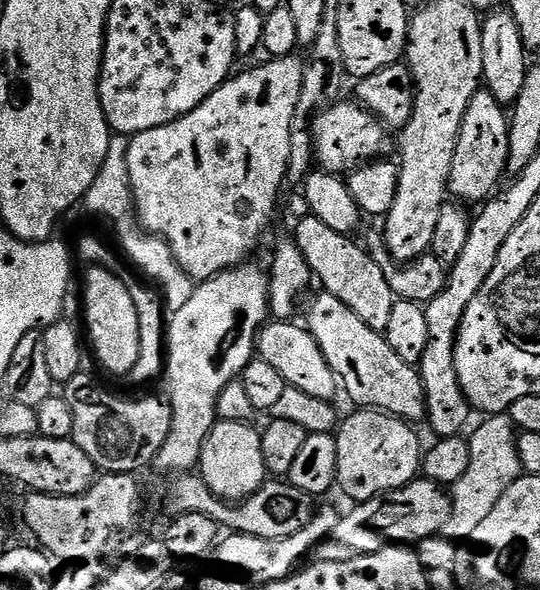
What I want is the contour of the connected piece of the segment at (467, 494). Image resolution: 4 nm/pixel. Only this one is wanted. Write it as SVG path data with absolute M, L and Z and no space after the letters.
M505 413L490 416L483 425L479 426L474 435L470 436L472 449L471 465L467 472L451 487L452 515L447 525L441 530L440 536L432 535L422 543L416 544L415 550L421 558L421 564L431 573L451 566L457 559L457 544L470 540L480 522L488 516L503 493L523 473L521 457L517 449L517 427L513 419Z

